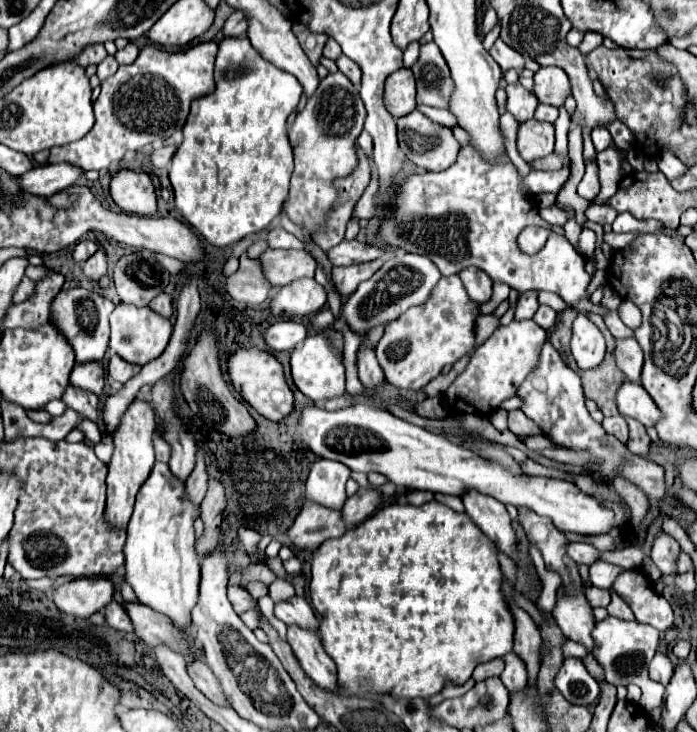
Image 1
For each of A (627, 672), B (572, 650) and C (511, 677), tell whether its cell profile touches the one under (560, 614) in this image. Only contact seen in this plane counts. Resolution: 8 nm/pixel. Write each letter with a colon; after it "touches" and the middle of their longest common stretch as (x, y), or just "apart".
A: touches (592, 637)
B: touches (578, 642)
C: apart

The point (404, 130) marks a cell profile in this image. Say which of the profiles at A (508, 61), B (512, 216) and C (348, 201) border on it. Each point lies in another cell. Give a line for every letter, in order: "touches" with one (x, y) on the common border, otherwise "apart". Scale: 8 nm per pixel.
A: apart
B: touches (441, 170)
C: apart

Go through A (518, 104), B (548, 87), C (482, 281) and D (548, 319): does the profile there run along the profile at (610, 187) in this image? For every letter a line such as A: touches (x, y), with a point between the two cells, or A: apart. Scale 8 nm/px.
A: apart
B: apart
C: apart
D: apart

